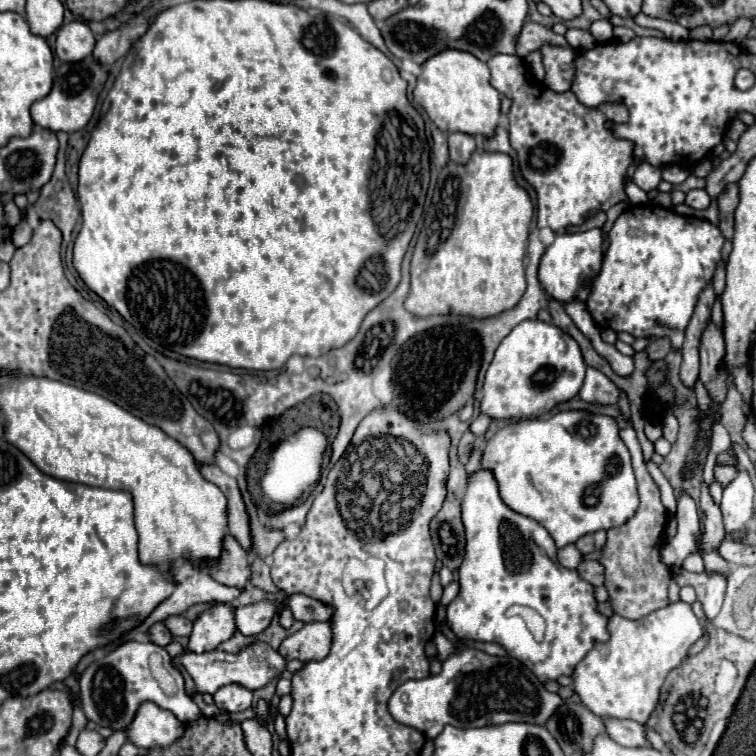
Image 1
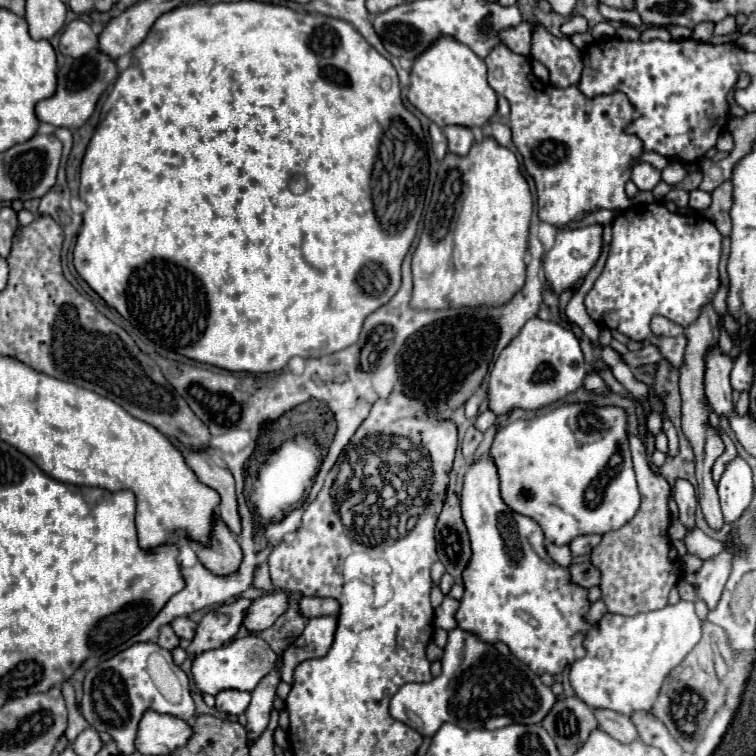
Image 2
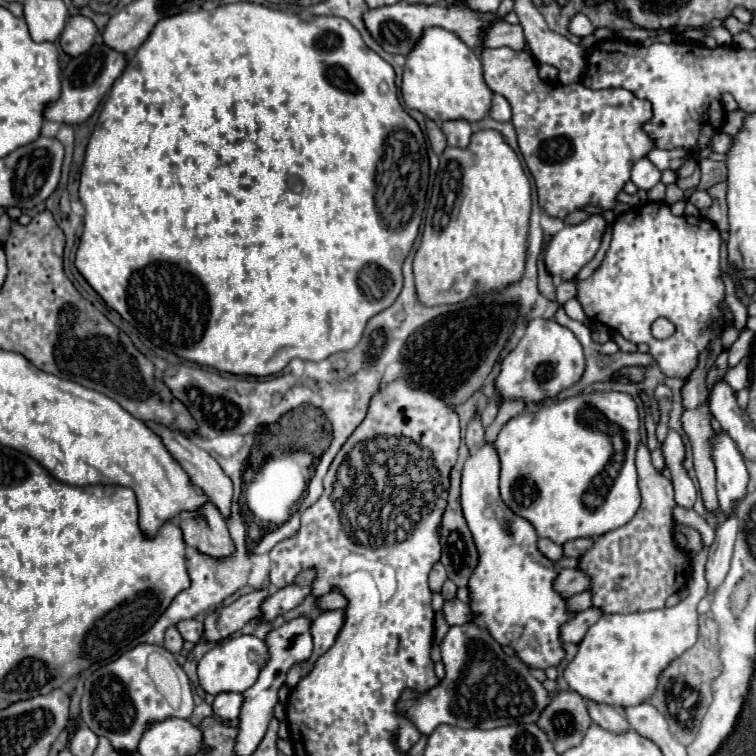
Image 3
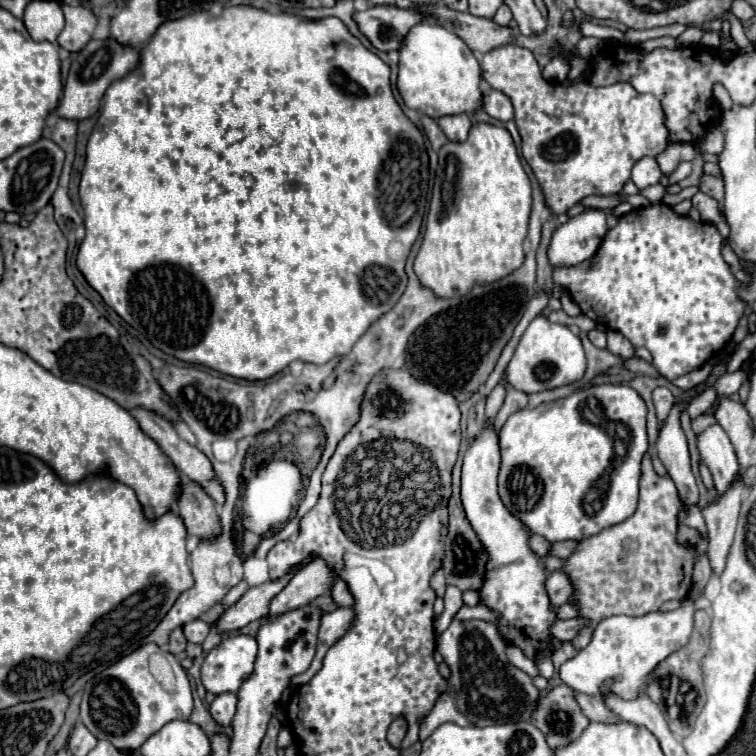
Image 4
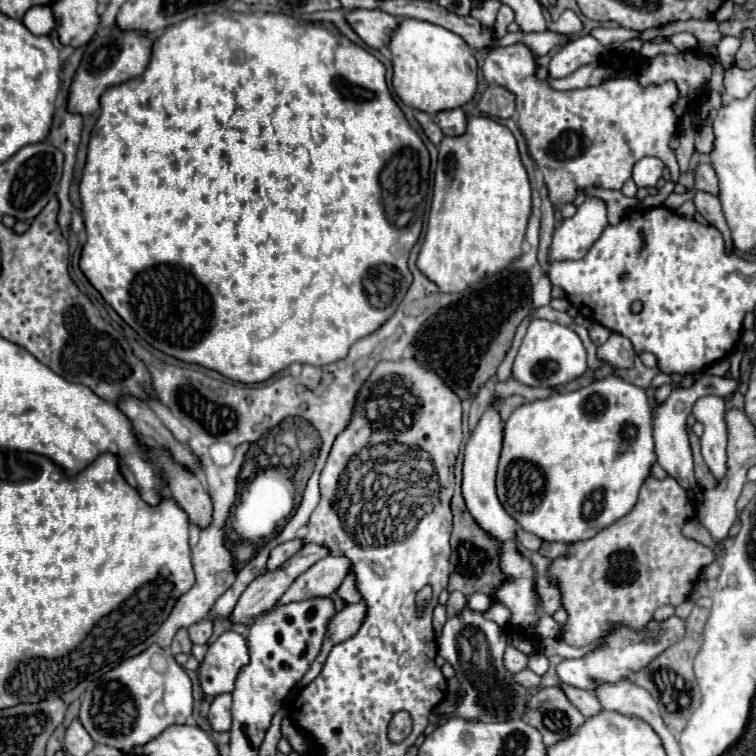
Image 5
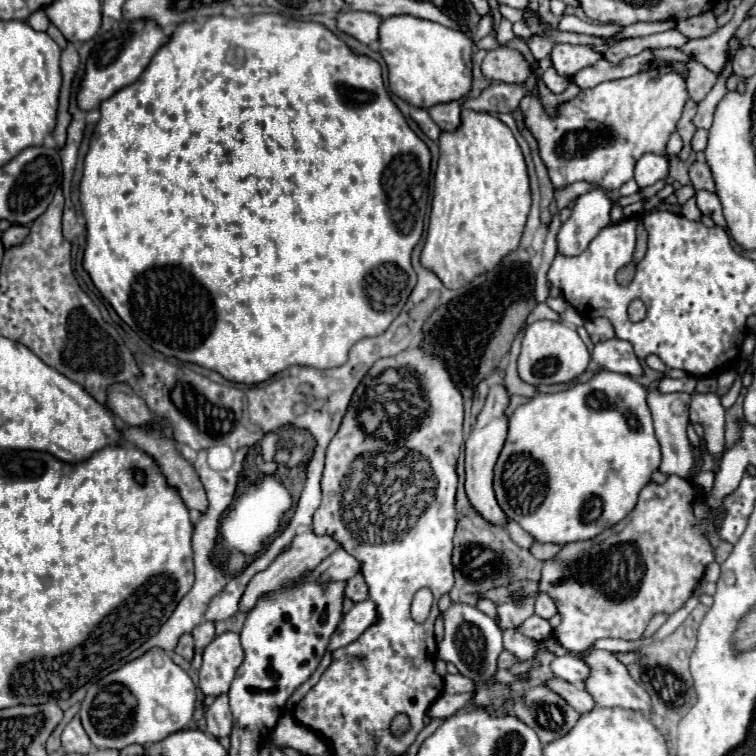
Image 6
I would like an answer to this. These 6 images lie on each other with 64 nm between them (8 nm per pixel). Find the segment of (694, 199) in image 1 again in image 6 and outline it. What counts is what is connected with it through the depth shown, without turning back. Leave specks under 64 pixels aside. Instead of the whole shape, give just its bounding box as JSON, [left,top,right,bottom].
[696,190,726,228]

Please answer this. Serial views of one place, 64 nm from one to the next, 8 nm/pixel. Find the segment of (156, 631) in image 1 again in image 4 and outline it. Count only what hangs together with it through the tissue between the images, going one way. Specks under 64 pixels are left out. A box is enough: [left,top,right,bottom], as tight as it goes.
[168,628,186,654]

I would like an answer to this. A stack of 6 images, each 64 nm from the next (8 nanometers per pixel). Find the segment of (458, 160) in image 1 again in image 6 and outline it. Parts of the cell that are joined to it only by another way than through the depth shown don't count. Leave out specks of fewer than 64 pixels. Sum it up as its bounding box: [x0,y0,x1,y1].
[428,102,462,132]

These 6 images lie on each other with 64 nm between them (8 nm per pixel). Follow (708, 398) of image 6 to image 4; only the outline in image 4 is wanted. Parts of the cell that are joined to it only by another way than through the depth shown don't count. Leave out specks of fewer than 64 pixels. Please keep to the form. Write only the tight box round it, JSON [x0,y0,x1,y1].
[698,424,740,494]

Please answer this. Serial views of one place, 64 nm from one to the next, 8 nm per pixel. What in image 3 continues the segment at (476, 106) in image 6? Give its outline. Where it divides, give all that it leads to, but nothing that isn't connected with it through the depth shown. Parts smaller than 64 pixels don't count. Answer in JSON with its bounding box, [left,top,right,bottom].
[490,94,512,122]

